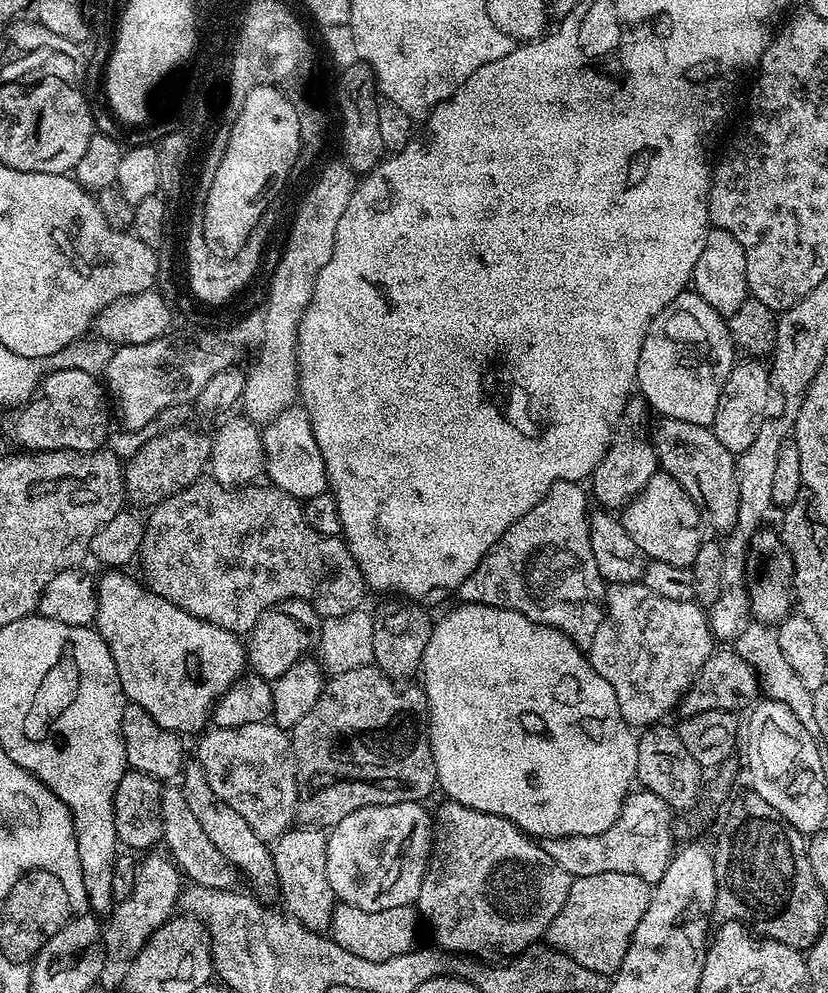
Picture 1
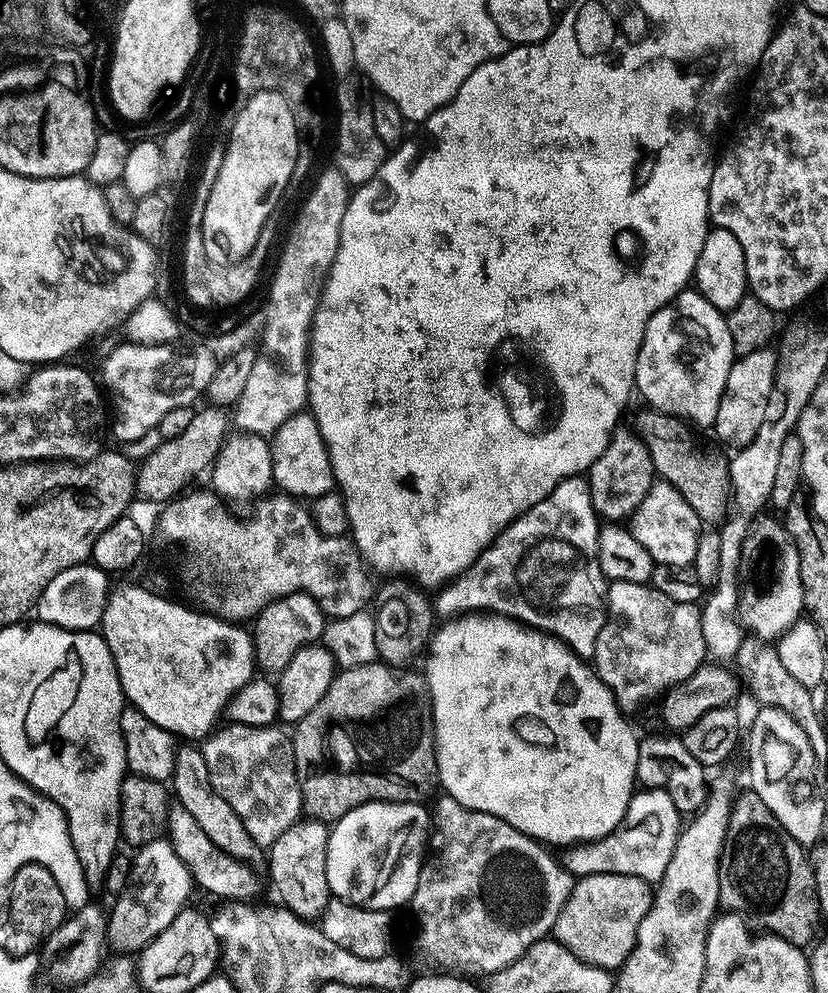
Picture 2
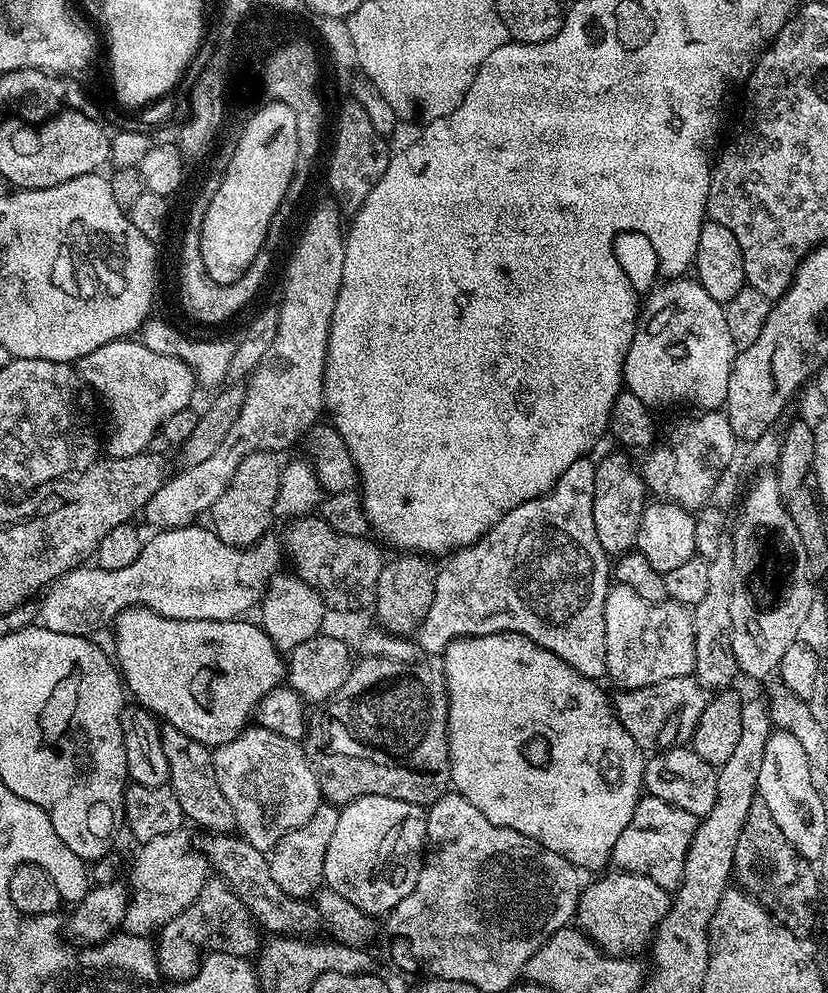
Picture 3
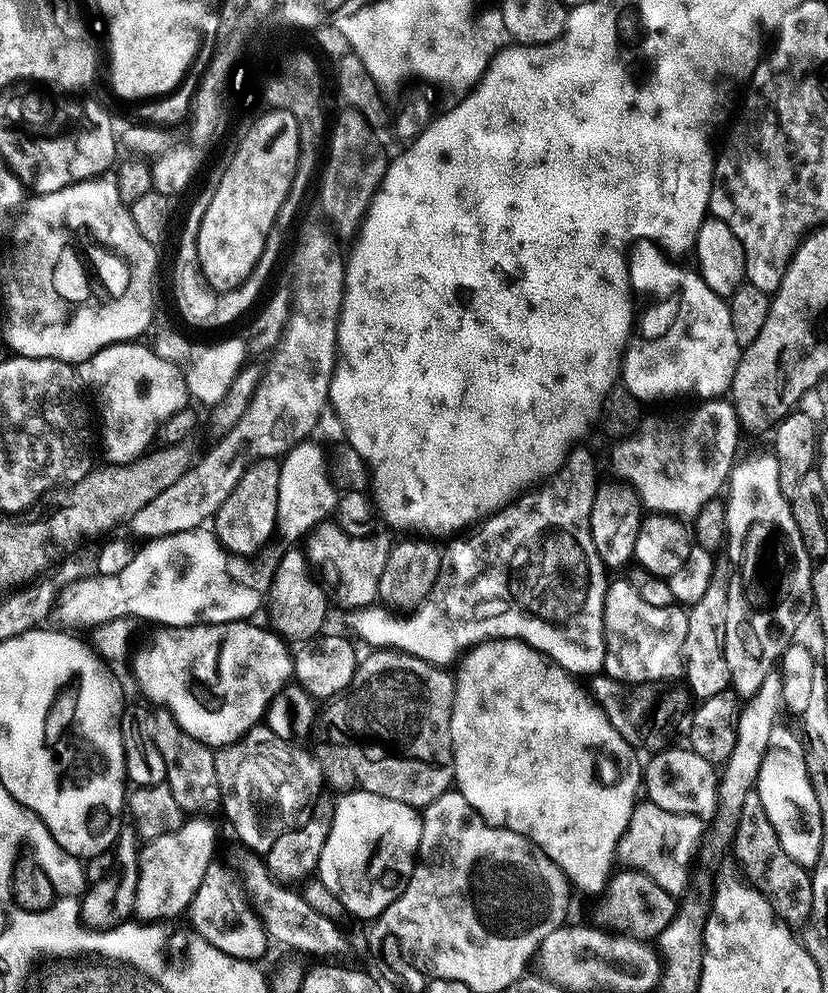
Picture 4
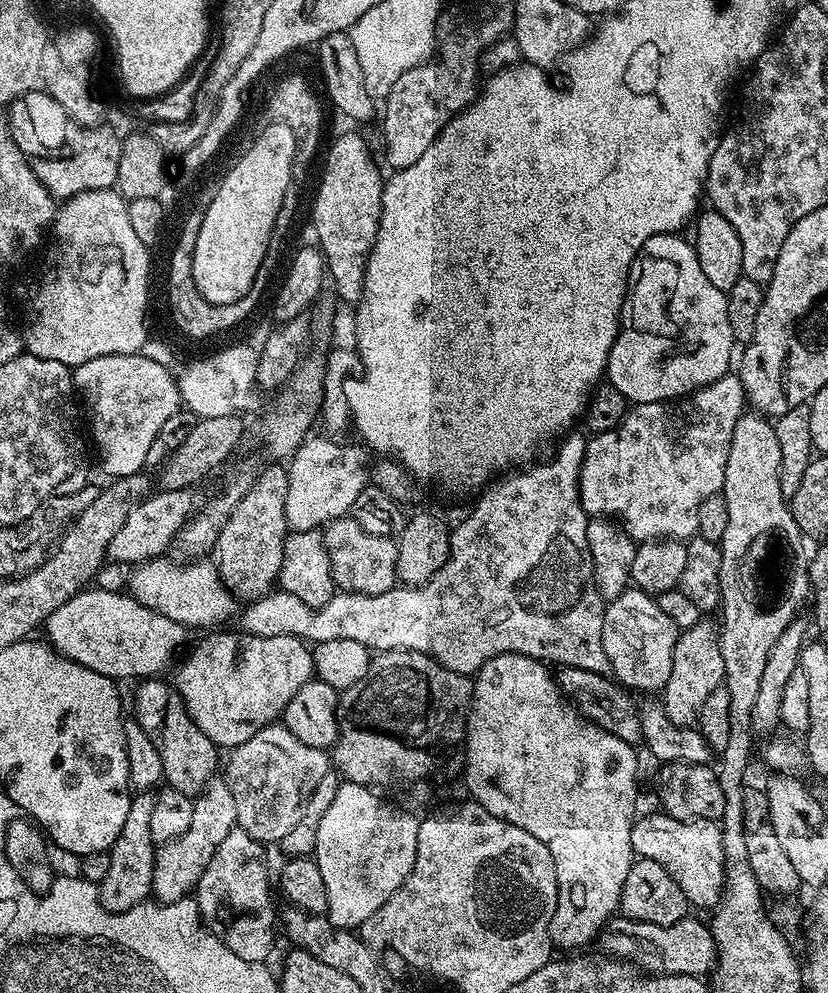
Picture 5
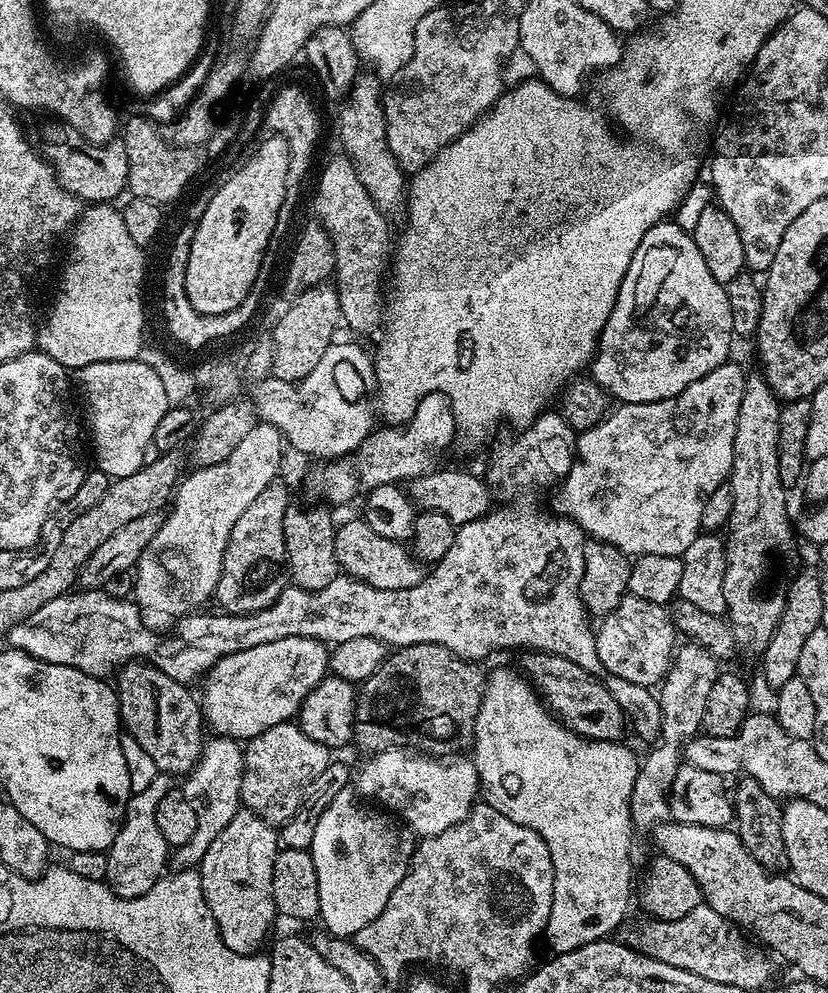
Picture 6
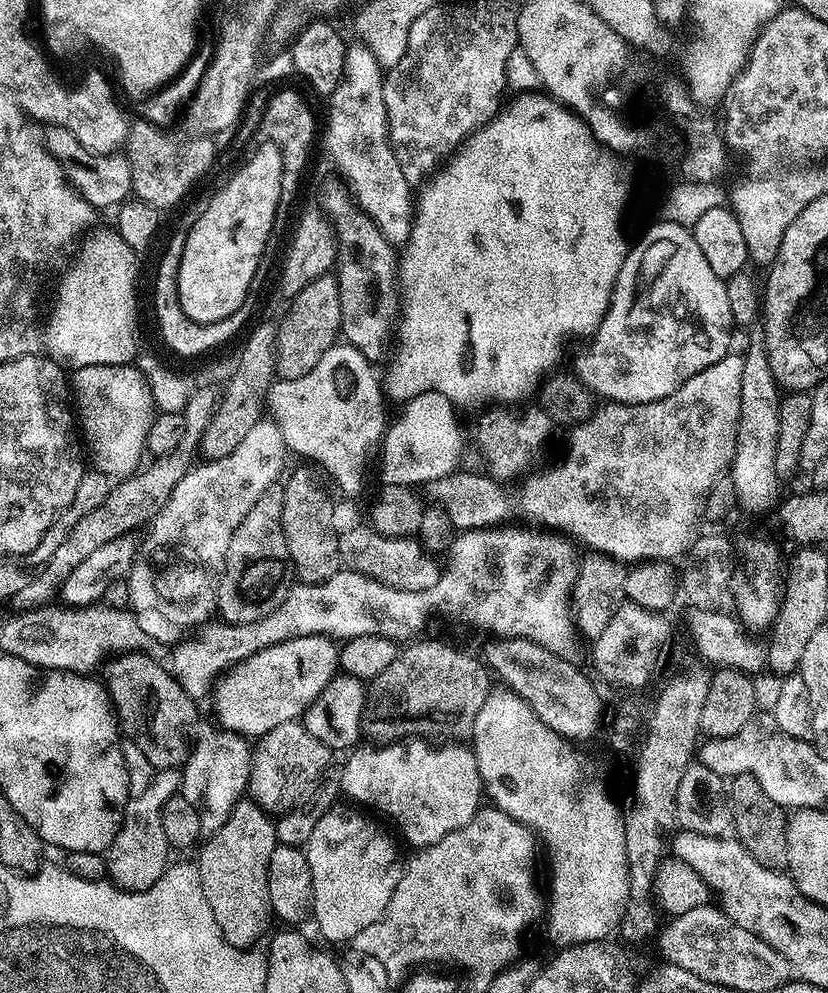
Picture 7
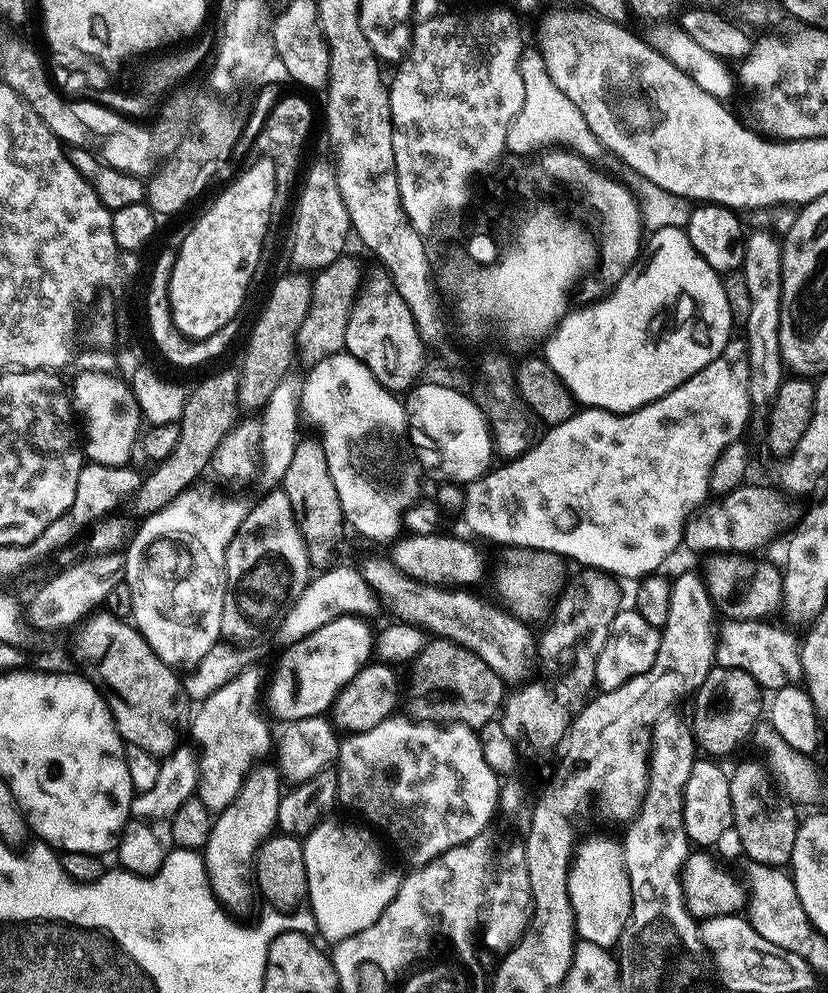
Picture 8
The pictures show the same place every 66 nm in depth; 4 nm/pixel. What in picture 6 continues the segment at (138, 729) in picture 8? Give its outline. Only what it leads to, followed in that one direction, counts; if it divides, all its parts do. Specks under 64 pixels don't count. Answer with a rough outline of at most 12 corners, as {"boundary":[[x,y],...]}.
{"boundary":[[147,662],[119,669],[123,731],[157,773],[191,772],[206,743],[193,689]]}

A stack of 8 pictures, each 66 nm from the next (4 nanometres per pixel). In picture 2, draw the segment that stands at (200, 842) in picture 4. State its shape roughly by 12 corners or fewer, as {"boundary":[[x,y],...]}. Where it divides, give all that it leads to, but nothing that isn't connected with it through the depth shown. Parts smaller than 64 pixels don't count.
{"boundary":[[167,839],[141,844],[108,915],[108,944],[139,953],[194,892]]}

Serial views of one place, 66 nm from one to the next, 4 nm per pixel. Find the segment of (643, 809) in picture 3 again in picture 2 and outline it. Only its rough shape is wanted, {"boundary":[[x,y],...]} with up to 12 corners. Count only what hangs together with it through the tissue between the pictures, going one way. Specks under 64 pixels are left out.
{"boundary":[[657,788],[632,794],[622,822],[563,849],[574,878],[659,882],[682,813]]}

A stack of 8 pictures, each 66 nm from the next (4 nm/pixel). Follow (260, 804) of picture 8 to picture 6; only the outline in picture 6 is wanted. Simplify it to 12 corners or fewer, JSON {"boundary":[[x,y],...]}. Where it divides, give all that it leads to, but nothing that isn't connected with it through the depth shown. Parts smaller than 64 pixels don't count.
{"boundary":[[241,807],[198,865],[225,946],[278,920],[277,829]]}

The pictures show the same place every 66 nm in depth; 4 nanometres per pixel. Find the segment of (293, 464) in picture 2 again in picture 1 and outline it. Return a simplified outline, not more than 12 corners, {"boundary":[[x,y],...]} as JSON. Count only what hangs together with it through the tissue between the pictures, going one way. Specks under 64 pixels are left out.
{"boundary":[[303,407],[262,428],[267,479],[301,502],[328,475]]}

